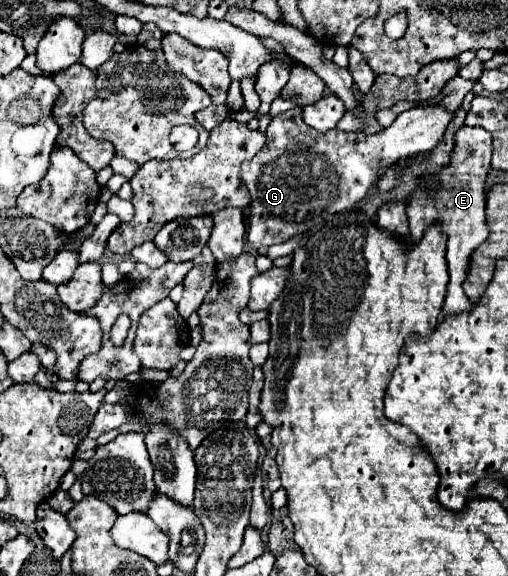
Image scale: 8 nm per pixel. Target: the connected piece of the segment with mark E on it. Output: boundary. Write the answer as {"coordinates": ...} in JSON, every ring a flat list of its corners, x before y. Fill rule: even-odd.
{"coordinates":[[464,126,456,132,456,146,452,152,452,162,438,174,438,186,440,190,418,190,414,194,414,200,406,206,408,222,410,222,410,242,418,244,422,240,422,234,430,224,442,224,442,232,448,236,446,242,446,260,448,260,448,294,444,300,442,312,446,316,470,312,472,304,468,296,462,290,462,282,466,280,466,274,470,270,472,252,488,238,488,226,484,216,486,206,486,194,484,194,484,182,490,170,490,156,492,156,492,134,484,128,470,128]]}

